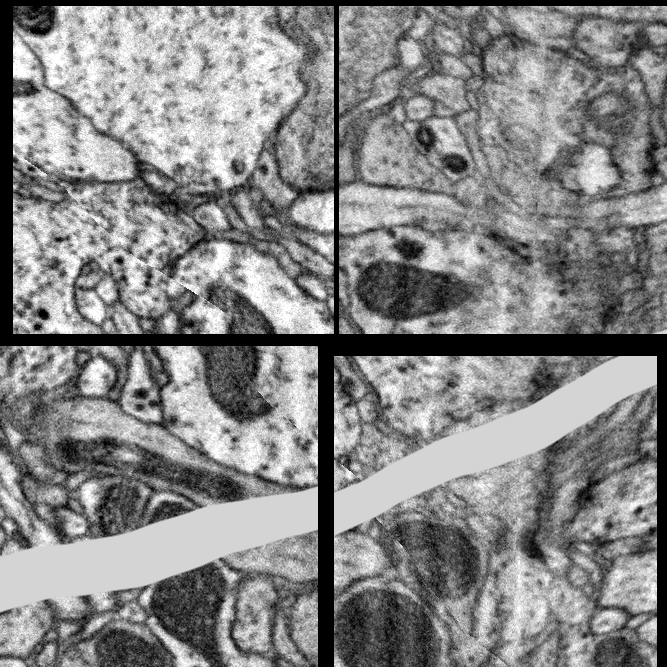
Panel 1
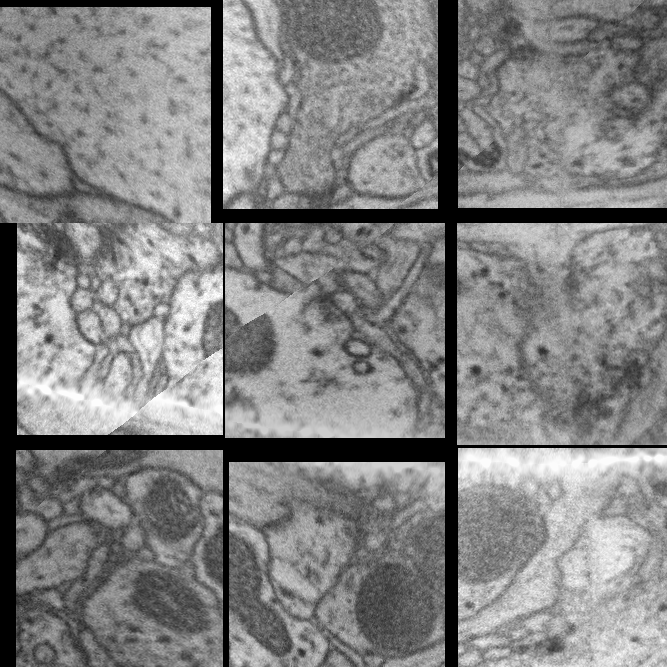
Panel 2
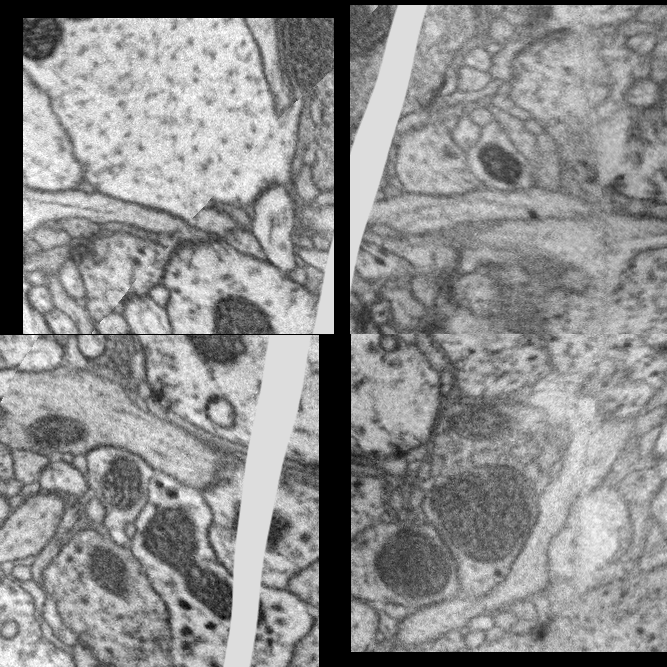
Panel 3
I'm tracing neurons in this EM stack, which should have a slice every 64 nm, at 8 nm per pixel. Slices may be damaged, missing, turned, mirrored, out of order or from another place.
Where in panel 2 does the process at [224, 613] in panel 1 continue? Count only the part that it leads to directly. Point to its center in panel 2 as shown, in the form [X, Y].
[275, 658]

